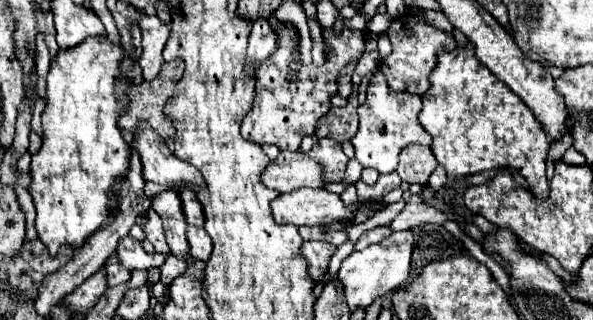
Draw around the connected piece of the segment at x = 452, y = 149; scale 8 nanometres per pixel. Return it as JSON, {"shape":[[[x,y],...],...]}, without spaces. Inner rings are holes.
{"shape":[[[468,44],[466,48],[456,48],[456,50],[452,50],[452,52],[446,52],[446,54],[440,54],[440,62],[438,62],[438,68],[434,70],[434,74],[430,74],[430,88],[422,94],[422,102],[424,102],[424,106],[422,106],[422,110],[420,110],[420,124],[424,126],[424,130],[432,136],[432,144],[430,144],[430,148],[432,148],[432,154],[436,156],[436,160],[438,160],[438,164],[446,170],[446,174],[448,174],[448,178],[450,180],[462,180],[462,178],[466,178],[466,176],[472,176],[472,174],[480,174],[480,172],[484,172],[486,168],[514,168],[514,170],[518,170],[524,178],[526,178],[526,182],[528,182],[528,186],[530,186],[530,192],[534,194],[534,198],[536,200],[540,200],[540,202],[546,202],[548,198],[550,198],[550,188],[548,188],[548,178],[546,178],[546,156],[548,156],[548,148],[550,148],[550,142],[548,142],[548,136],[546,136],[546,132],[542,130],[542,126],[540,126],[540,122],[534,118],[534,114],[532,114],[532,110],[522,102],[522,98],[518,98],[504,82],[500,82],[486,66],[482,66],[480,62],[478,62],[478,58],[476,58],[476,54],[474,54],[474,48],[472,48],[472,44]]]}

